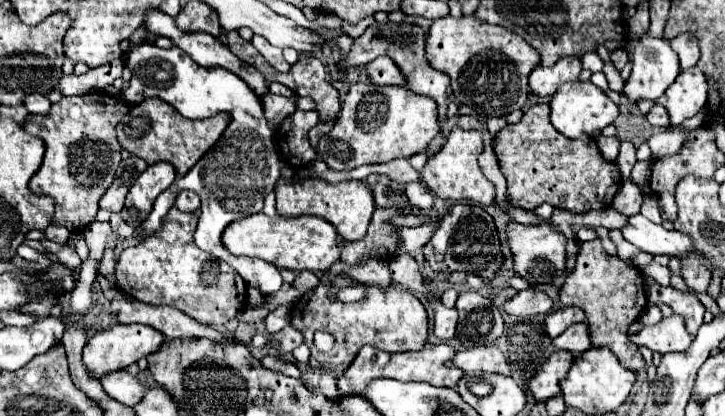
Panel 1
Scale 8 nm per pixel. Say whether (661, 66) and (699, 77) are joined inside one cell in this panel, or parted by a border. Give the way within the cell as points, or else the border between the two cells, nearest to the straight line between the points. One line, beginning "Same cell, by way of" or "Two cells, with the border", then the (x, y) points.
Two cells, with the border (637, 103), (646, 99), (655, 101), (657, 98), (660, 98), (665, 93), (665, 90), (673, 85), (681, 70)

